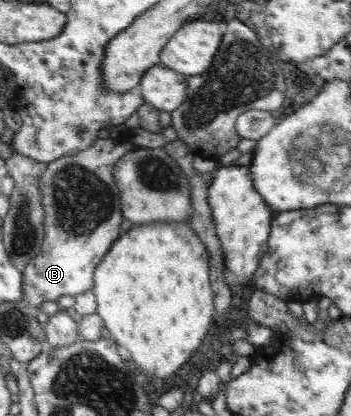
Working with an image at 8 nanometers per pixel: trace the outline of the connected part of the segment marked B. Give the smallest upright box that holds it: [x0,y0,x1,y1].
[21,138,136,308]

